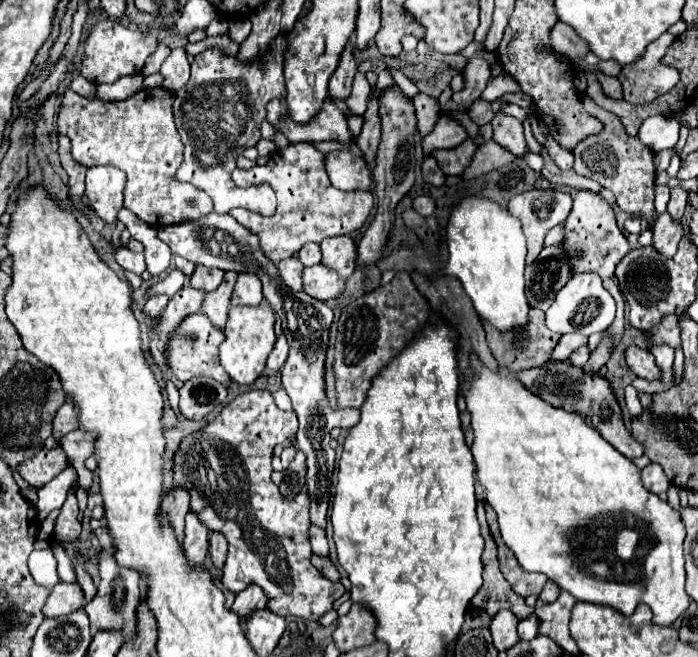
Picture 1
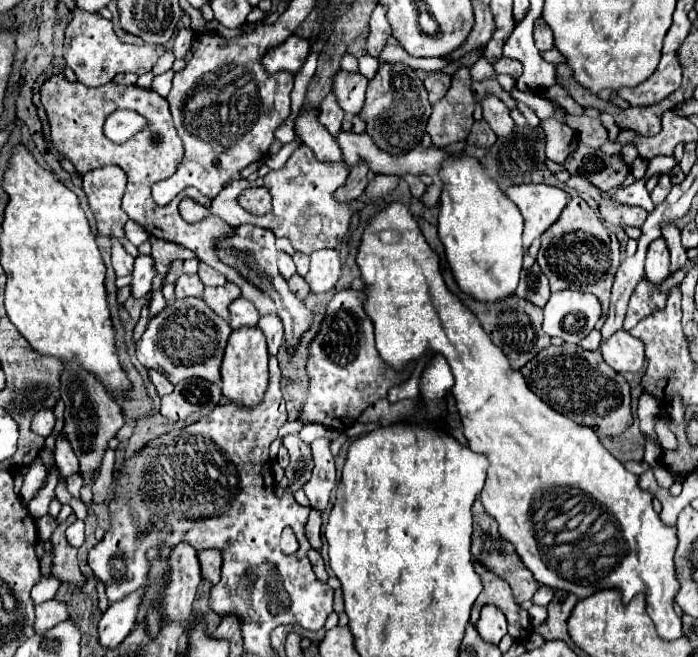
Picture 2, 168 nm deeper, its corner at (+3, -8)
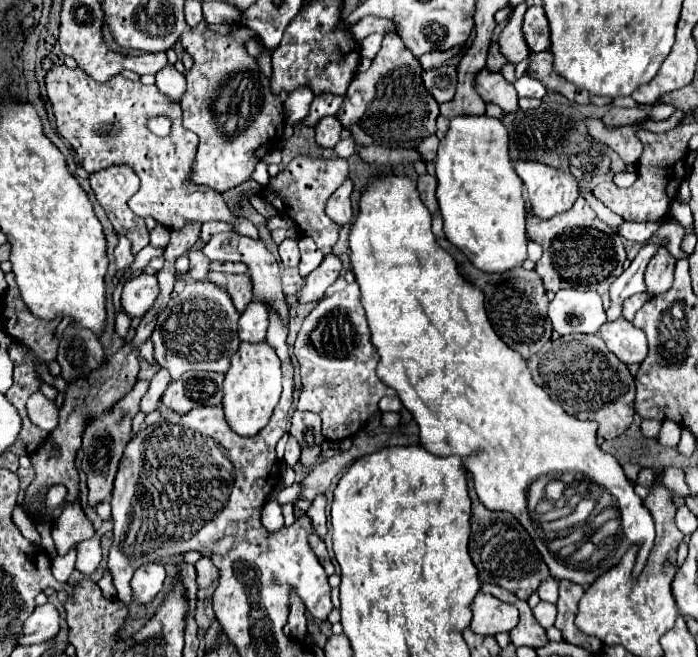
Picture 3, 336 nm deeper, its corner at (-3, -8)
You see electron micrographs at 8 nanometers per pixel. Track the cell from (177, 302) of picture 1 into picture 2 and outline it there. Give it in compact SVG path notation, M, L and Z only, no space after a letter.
M181 275L175 283L175 297L193 297L203 295L203 283L199 275Z

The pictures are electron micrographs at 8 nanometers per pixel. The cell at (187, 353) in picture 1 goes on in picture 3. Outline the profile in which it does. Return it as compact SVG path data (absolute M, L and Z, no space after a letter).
M187 281L183 291L169 301L169 305L157 317L153 341L155 361L171 373L171 379L179 379L185 371L215 371L225 373L229 369L231 355L239 347L237 337L239 313L235 311L231 297L211 281Z

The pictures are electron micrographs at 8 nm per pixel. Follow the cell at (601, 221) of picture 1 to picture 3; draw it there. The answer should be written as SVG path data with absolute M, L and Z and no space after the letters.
M579 197L575 205L551 219L527 219L527 237L543 247L541 261L535 271L543 279L543 287L549 291L569 289L569 287L587 287L597 291L603 297L603 307L609 308L609 285L623 273L625 263L625 245L617 231L603 223L589 203Z

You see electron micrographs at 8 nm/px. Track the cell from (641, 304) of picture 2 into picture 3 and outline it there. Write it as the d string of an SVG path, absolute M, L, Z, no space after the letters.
M637 293L637 295L629 297L629 299L623 303L623 317L625 317L627 321L633 321L635 313L637 313L647 301L649 301L649 295L647 295L647 293Z

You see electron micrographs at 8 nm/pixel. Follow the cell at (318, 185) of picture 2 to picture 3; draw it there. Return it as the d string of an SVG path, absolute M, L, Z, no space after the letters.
M299 155L287 165L283 173L271 177L265 187L257 187L251 193L251 197L253 195L263 197L279 211L279 215L289 217L297 225L299 235L311 237L321 251L331 251L331 247L337 243L339 225L331 223L331 219L327 217L325 203L329 195L333 195L333 191L347 179L347 175L349 175L349 163L345 159L319 159L319 157Z

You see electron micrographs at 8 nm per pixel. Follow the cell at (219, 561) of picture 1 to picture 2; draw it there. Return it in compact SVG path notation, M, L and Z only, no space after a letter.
M217 549L199 551L199 565L201 565L201 577L205 581L211 581L213 585L219 583L221 577L221 553Z

